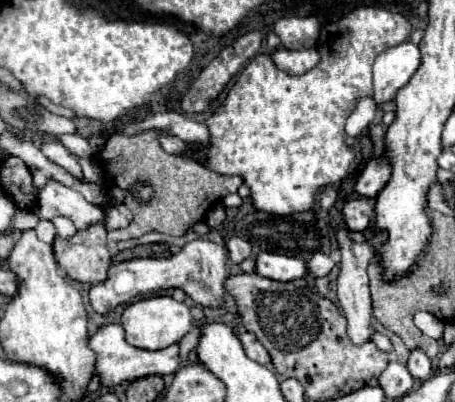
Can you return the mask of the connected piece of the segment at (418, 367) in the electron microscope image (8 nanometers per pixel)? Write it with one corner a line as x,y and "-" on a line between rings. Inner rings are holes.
413,350
407,362
407,370
417,384
423,384
433,376
433,362
421,350

